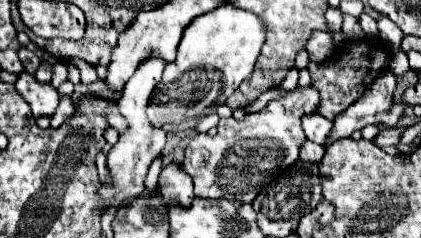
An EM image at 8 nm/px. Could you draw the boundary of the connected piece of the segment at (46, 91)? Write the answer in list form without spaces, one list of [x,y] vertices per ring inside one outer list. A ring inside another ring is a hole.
[[[24,71],[16,81],[16,89],[32,107],[34,117],[52,117],[54,115],[58,101],[60,101],[60,95],[50,83],[42,85],[34,79],[34,75]]]

